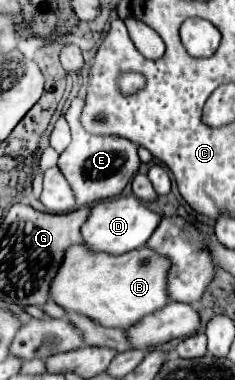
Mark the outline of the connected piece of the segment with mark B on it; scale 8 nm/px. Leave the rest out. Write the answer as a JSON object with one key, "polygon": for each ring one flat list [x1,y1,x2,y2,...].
{"polygon":[[70,246,64,254,64,262,52,280,50,298,66,310,86,314,94,322,116,328,130,328,144,316,160,310,168,298,168,270,166,258,150,250,148,246,136,248,128,254,108,256,104,252,92,252,88,246]]}

